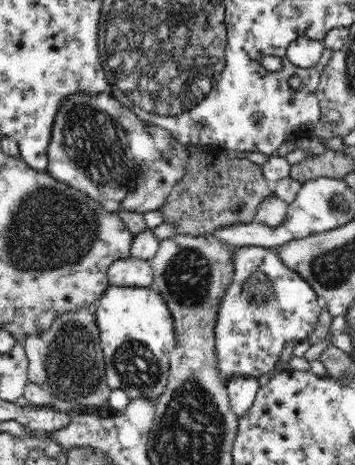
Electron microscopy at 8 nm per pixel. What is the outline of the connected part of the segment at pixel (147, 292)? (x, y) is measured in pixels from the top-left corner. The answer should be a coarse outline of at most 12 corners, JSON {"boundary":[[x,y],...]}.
{"boundary":[[151,287],[93,307],[111,390],[158,401],[176,345]]}

